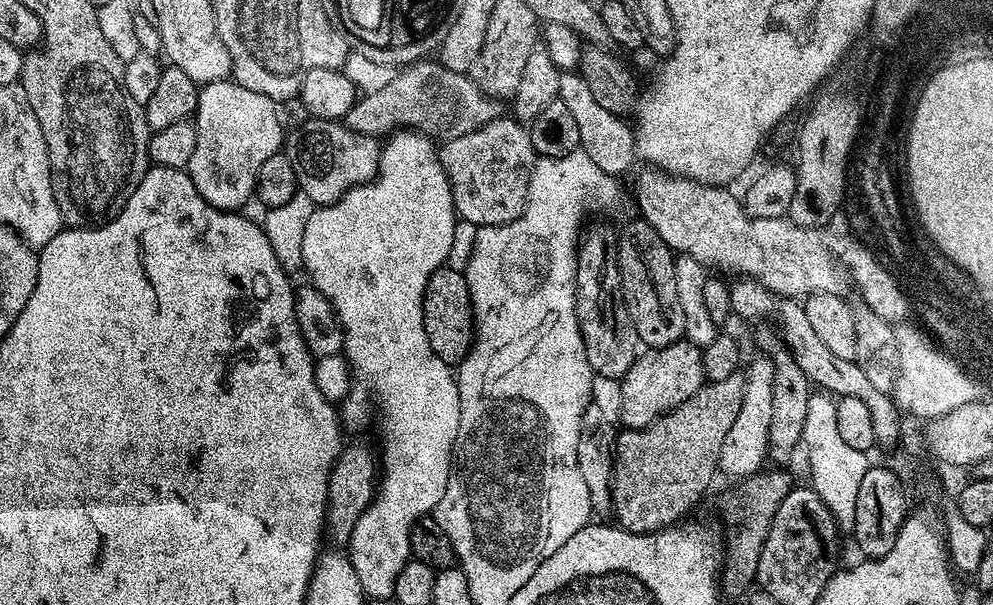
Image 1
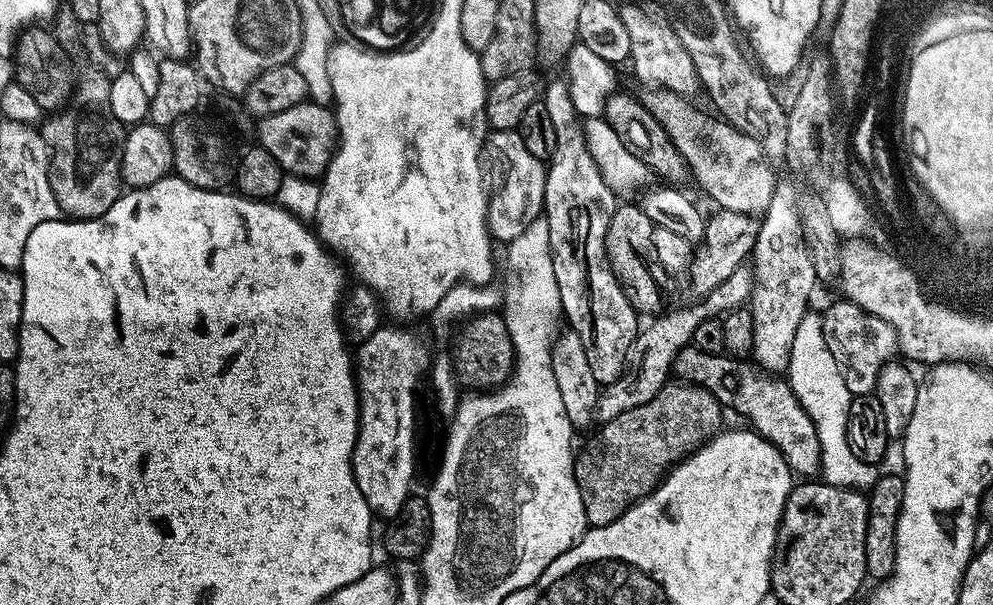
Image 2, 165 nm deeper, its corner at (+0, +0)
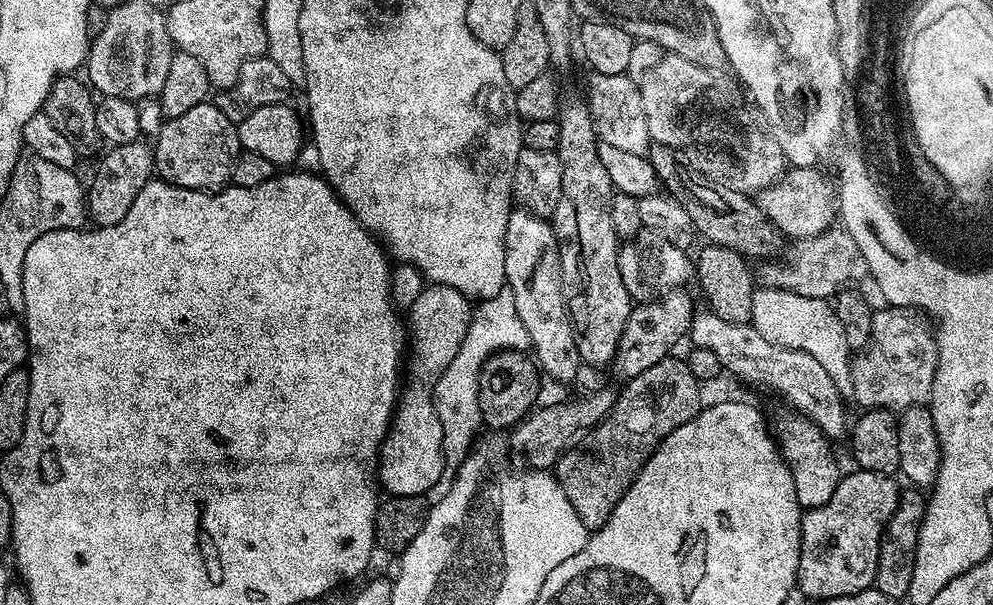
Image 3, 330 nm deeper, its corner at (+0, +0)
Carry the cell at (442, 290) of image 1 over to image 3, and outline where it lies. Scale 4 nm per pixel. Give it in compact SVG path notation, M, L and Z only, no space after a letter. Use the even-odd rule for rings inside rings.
M505 348L493 353L481 367L478 382L478 406L485 425L492 428L511 429L520 423L529 412L537 407L540 396L542 372L535 359L529 358L523 351Z

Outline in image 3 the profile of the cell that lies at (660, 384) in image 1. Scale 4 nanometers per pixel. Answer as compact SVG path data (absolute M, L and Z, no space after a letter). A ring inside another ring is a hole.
M780 406L776 417L771 417L770 428L774 433L776 447L780 450L780 457L790 470L790 478L794 478L794 494L798 494L801 509L826 506L834 490L838 490L838 482L842 475L840 464L832 453L833 441L829 440L814 421L787 406Z

